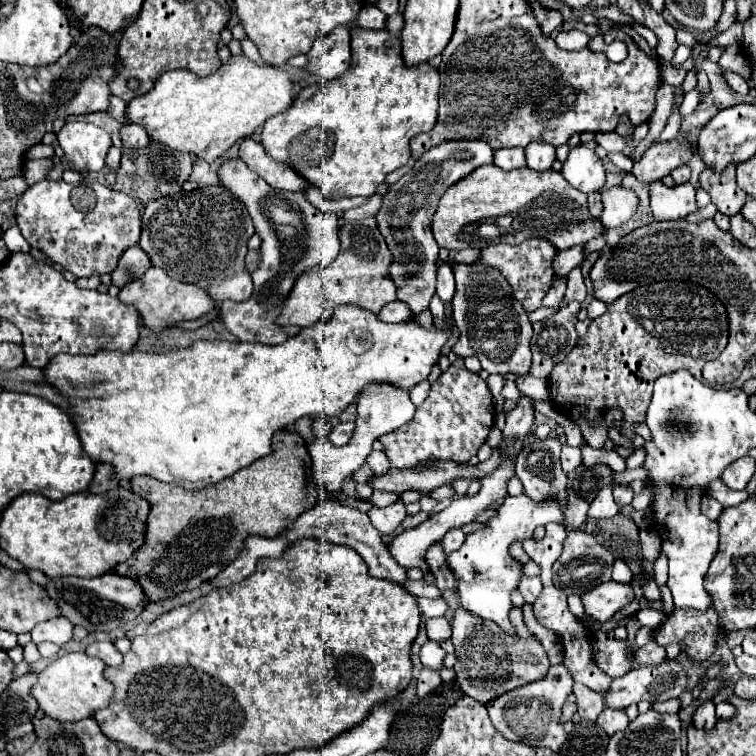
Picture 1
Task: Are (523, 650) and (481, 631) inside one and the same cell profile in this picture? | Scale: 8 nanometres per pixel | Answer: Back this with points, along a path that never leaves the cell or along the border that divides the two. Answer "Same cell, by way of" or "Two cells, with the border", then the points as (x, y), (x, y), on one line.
Same cell, by way of (501, 641)

